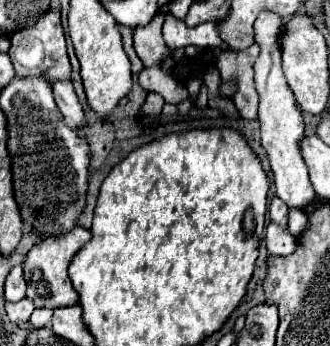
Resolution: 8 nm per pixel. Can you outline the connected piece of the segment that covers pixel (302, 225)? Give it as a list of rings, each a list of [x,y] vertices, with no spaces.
[[[289,211],[289,233],[299,239],[309,227],[309,219],[303,211]]]

